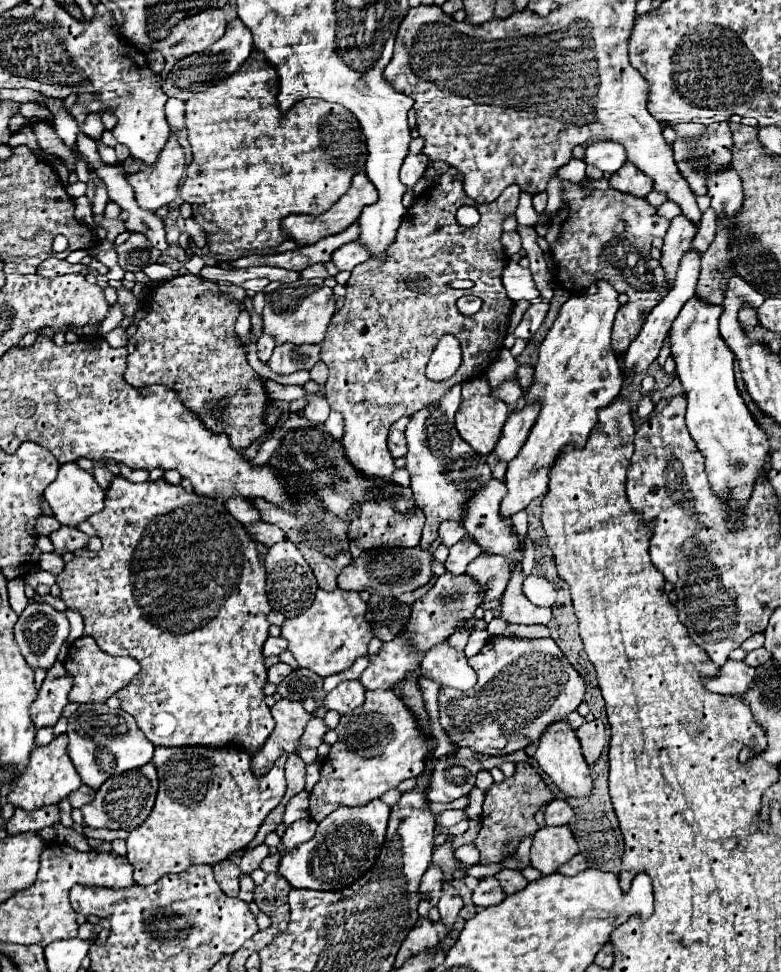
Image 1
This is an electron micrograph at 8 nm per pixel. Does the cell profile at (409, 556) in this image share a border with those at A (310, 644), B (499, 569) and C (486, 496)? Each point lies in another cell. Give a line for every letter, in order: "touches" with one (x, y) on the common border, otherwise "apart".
A: touches (348, 590)
B: apart
C: apart

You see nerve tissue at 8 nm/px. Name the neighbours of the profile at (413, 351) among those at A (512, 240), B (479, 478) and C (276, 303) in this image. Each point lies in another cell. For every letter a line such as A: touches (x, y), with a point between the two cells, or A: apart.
A: touches (502, 246)
B: touches (437, 400)
C: touches (327, 326)

